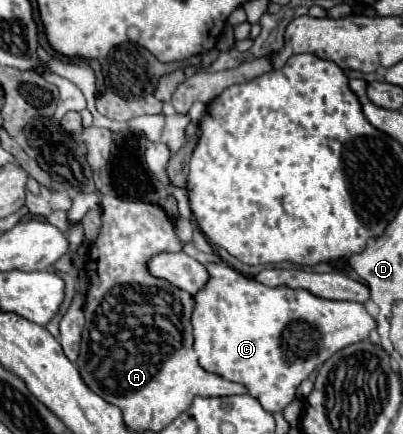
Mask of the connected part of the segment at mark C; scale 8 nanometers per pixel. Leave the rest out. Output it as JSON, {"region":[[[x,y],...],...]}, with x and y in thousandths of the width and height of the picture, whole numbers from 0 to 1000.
{"region":[[[563,606],[514,611],[519,652],[484,680],[479,717],[479,776],[484,813],[504,850],[543,859],[568,878],[598,882],[628,915],[643,919],[658,947],[692,952],[727,919],[742,882],[772,864],[797,836],[806,836],[841,804],[891,790],[931,758],[931,735],[906,717],[896,698],[876,694],[816,694],[797,689],[757,666],[663,661],[633,643],[618,643],[568,615]]]}

